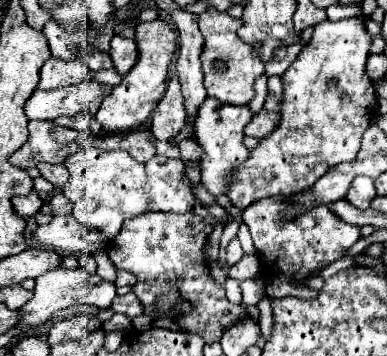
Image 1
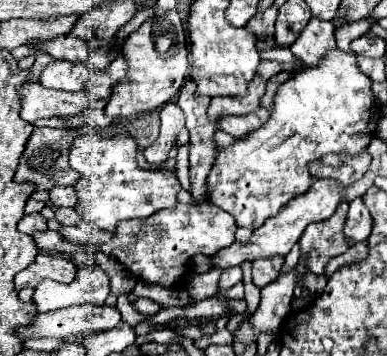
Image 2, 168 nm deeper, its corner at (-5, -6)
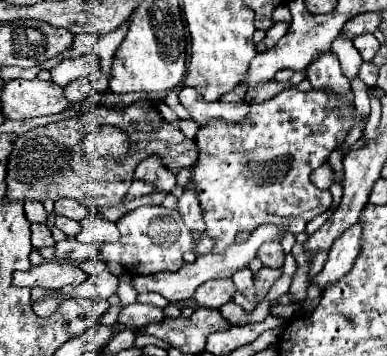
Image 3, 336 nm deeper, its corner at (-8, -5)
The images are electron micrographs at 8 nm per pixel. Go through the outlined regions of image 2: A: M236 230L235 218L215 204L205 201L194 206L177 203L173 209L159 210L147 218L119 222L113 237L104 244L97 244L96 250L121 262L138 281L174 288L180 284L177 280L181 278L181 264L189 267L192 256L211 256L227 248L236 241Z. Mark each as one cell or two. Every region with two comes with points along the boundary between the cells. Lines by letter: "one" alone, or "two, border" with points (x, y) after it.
A: one

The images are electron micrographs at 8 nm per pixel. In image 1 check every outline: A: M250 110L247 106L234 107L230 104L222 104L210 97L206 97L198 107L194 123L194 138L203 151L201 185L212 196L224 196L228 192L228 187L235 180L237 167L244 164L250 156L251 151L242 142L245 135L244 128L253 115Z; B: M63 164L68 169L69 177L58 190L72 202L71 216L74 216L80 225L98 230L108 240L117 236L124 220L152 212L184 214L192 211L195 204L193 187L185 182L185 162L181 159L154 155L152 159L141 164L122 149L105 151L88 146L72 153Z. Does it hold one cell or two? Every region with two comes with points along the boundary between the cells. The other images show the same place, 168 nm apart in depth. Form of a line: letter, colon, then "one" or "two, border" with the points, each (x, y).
A: one
B: one

